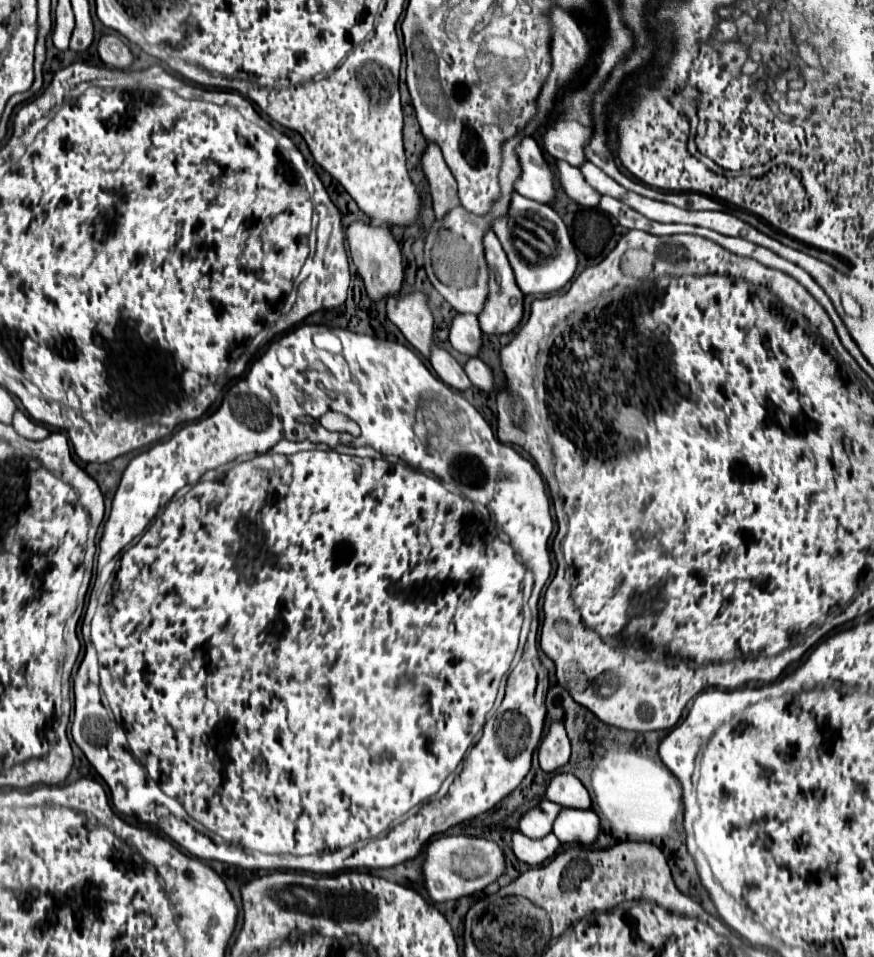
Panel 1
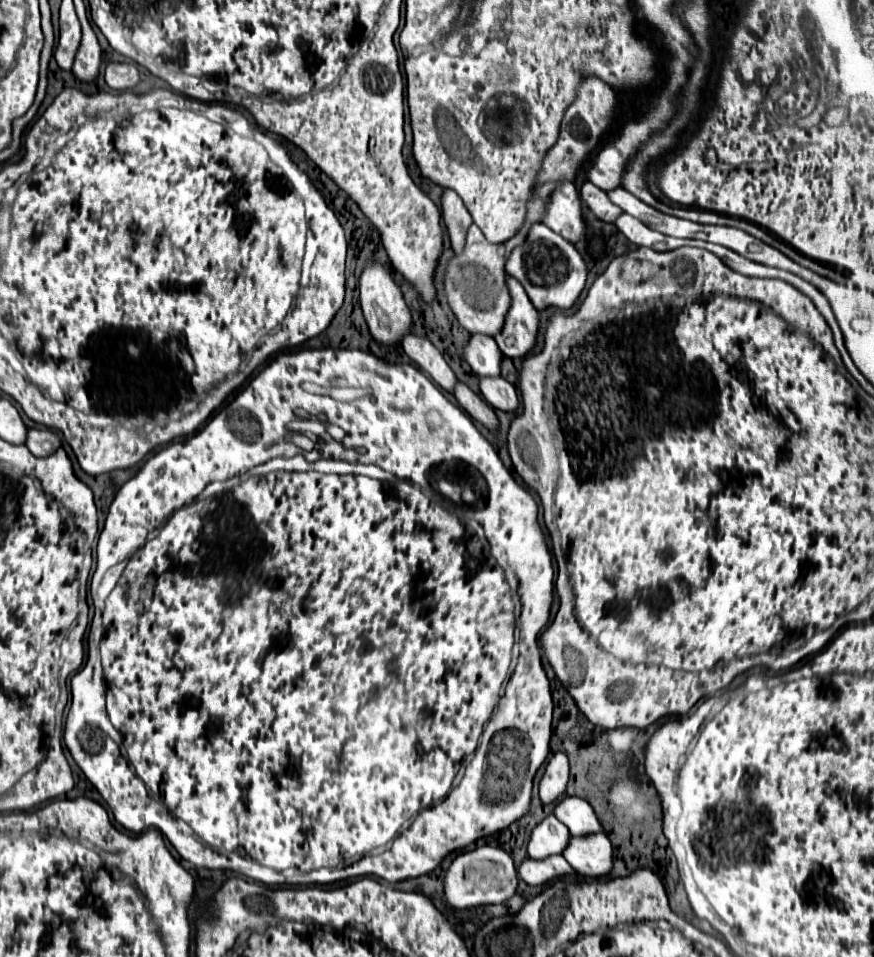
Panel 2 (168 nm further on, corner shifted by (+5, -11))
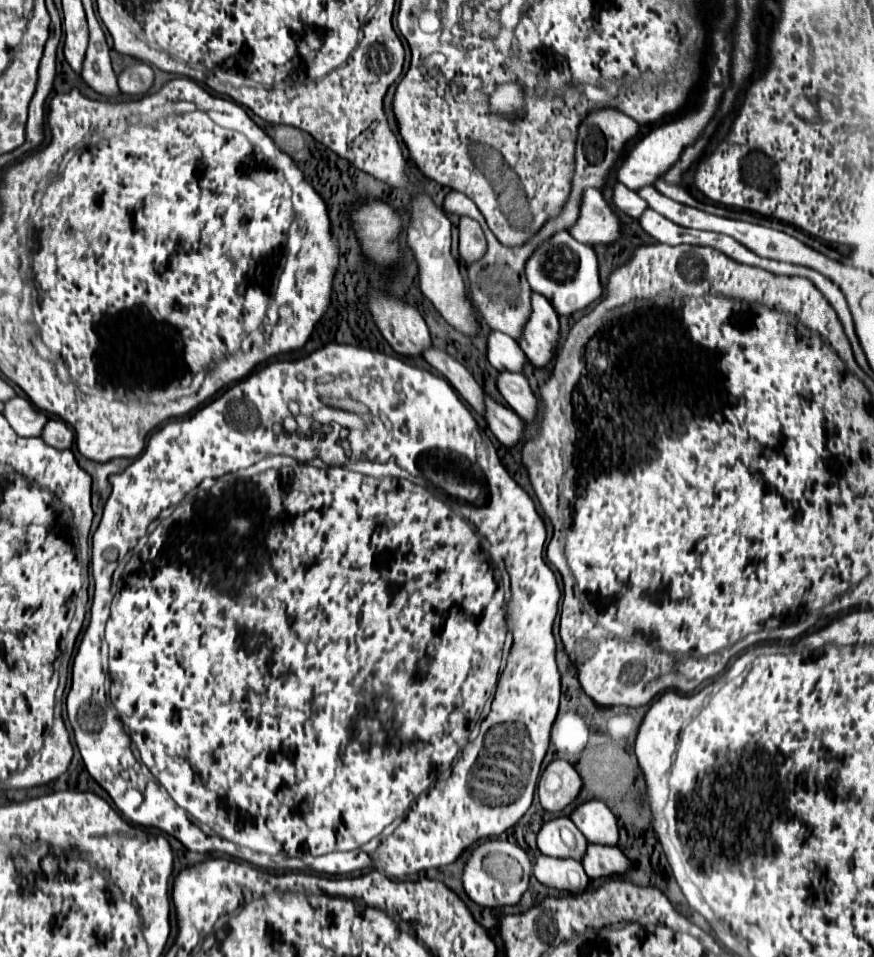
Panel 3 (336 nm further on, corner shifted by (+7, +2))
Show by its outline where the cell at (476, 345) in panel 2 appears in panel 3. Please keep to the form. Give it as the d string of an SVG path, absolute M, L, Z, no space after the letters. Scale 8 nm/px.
M490 332L488 336L488 360L498 372L522 372L526 356L518 342L502 332Z

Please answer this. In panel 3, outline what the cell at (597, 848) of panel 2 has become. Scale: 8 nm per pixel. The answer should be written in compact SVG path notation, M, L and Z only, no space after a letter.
M590 844L588 850L586 850L586 856L582 860L582 866L584 866L586 874L592 880L596 880L596 878L608 878L608 876L626 874L630 870L632 862L616 846Z

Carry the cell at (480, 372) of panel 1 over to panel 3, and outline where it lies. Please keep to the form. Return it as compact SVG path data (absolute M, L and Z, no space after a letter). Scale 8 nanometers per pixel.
M500 372L498 376L498 390L508 402L508 406L524 420L532 422L538 414L538 400L530 388L530 382L524 374L514 372Z

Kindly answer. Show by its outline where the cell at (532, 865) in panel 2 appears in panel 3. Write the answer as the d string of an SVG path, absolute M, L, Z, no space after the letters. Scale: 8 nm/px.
M538 856L534 864L534 876L540 884L554 888L554 890L566 890L566 892L584 892L588 886L588 876L580 862L576 860L560 860L550 856Z

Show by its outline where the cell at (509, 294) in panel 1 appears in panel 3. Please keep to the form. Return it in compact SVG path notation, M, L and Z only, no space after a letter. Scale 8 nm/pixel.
M532 294L532 316L524 328L524 336L518 342L534 368L544 368L556 356L556 344L560 340L560 320L552 304Z

